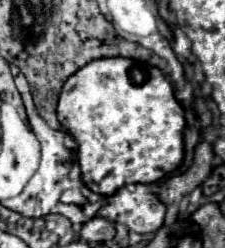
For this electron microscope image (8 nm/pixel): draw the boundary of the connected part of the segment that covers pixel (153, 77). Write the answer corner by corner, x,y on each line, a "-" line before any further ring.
107,57
87,63
65,81
59,95
57,119
77,143
75,155
83,183
103,197
111,197
129,183
155,183
175,171
183,161
183,107
175,99
167,77
147,63
125,57

